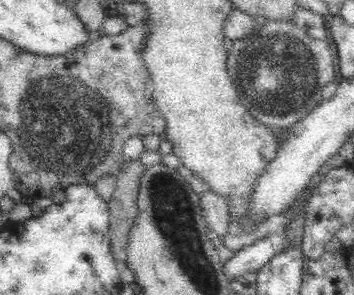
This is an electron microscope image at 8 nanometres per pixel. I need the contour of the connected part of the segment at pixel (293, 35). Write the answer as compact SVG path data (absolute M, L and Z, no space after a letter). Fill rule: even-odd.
M268 20L250 36L233 42L234 47L227 52L227 69L233 86L240 95L240 102L256 121L284 132L288 126L302 120L323 100L335 96L337 84L334 83L334 54L327 41L314 40L304 34L294 22Z

